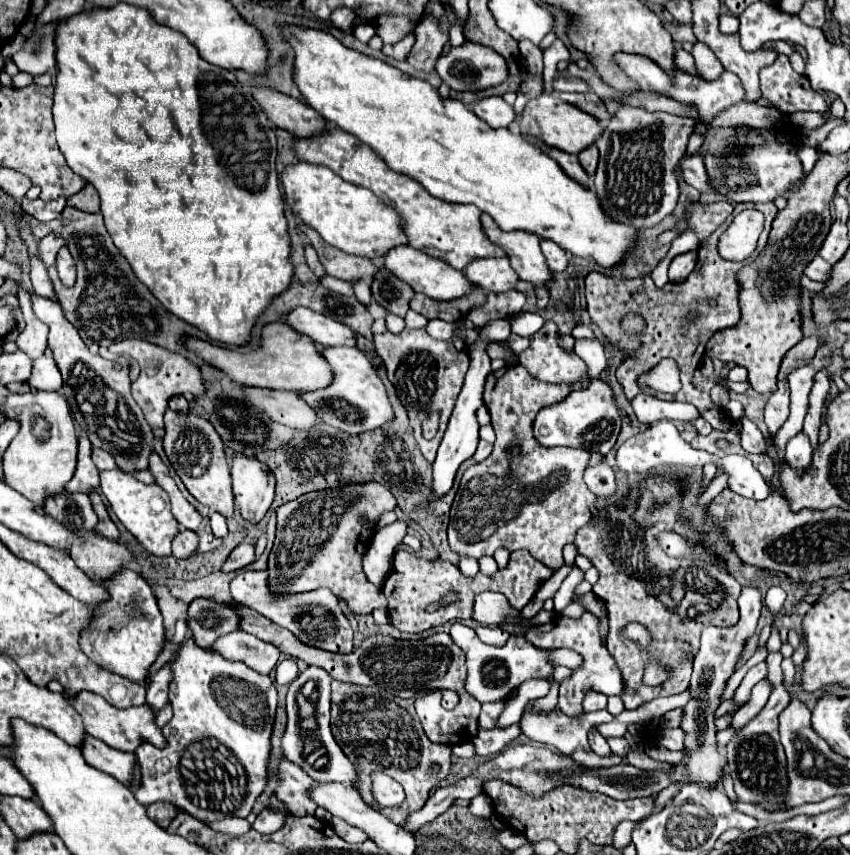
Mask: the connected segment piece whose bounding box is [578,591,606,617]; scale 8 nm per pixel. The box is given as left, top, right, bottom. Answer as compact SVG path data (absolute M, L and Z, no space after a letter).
M592 591L586 593L586 595L582 595L582 597L578 597L578 599L584 603L584 607L586 607L592 615L596 615L596 617L604 617L604 615L606 615L606 609L604 609L602 601L596 599L596 597L592 595Z

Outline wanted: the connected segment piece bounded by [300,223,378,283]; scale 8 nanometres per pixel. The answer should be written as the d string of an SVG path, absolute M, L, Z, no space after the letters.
M300 223L300 229L310 239L310 245L316 249L320 263L326 267L328 275L350 281L350 283L362 279L364 275L376 275L378 267L370 259L348 255L344 251L338 251L336 247L330 247L312 227L306 227L304 223Z

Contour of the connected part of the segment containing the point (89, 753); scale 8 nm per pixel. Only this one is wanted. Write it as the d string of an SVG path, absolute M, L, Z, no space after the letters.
M86 735L82 755L88 765L94 769L112 775L118 779L122 785L132 785L134 781L134 763L136 755L134 753L124 753L124 751L114 751L112 747L106 747L106 743Z

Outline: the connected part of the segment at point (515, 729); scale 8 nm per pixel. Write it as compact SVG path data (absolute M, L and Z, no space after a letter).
M512 725L506 729L488 729L488 731L478 731L474 737L474 751L478 757L490 757L500 753L510 741L514 741L520 735L520 727Z

